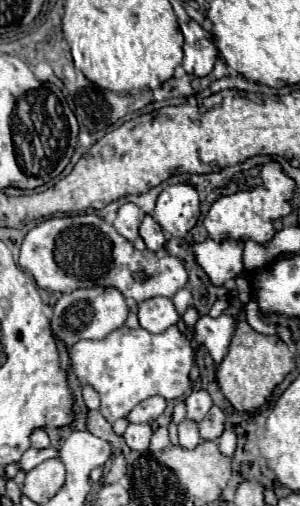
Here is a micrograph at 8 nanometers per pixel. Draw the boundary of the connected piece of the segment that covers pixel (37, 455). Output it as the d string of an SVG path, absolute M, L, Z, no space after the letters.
M48 447L48 449L28 449L24 455L22 455L22 459L18 461L18 467L22 469L22 471L30 471L30 469L34 469L36 465L40 465L42 461L46 461L46 459L50 459L50 457L56 457L58 453L52 449L52 447Z

